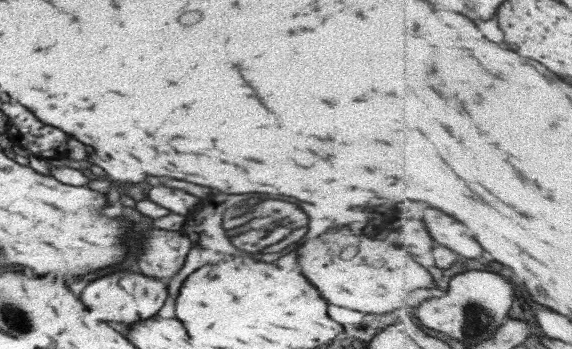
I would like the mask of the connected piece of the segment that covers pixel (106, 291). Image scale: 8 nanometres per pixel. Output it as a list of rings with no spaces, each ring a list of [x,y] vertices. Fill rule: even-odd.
[[[118,270],[118,272],[106,274],[102,278],[96,278],[80,294],[80,300],[86,306],[86,310],[96,312],[96,316],[102,322],[118,322],[118,324],[129,326],[127,329],[131,328],[132,322],[154,316],[158,312],[158,308],[162,306],[164,298],[166,298],[166,290],[160,280],[148,278],[142,274],[134,274],[128,270]]]

